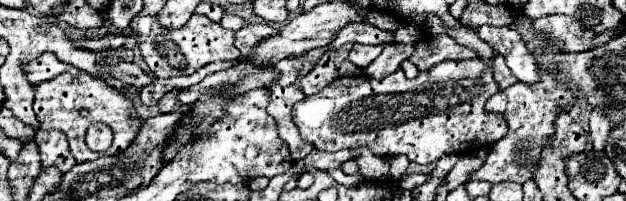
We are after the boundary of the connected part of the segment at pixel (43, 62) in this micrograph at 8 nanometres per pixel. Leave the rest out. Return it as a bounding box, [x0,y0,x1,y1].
[23,53,79,85]

